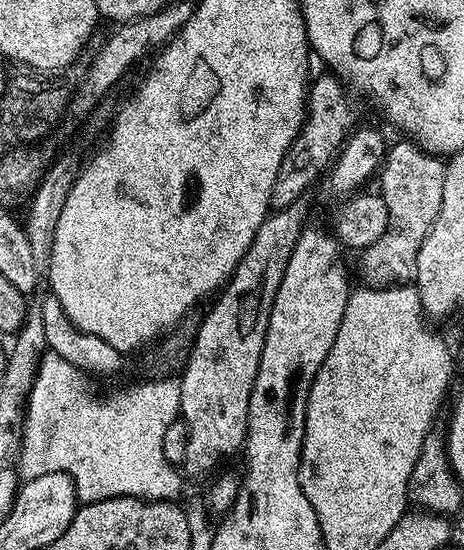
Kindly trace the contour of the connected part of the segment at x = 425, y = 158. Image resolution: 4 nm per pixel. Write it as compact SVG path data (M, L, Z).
M400 139L387 146L379 170L380 186L378 192L384 198L386 211L388 212L388 226L378 239L370 247L366 247L360 254L360 273L365 277L367 284L372 287L387 287L397 283L408 283L415 278L416 264L418 263L418 251L422 247L422 239L430 231L438 211L442 207L442 183L444 182L445 162L437 154L429 153L427 149L420 148L411 139Z

